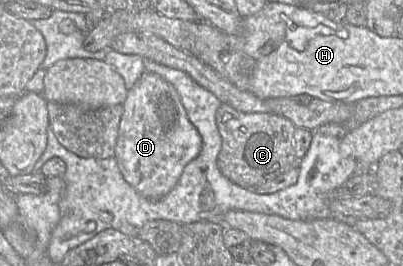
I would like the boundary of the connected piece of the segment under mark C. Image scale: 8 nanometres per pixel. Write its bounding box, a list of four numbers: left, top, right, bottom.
[216,103,296,189]

